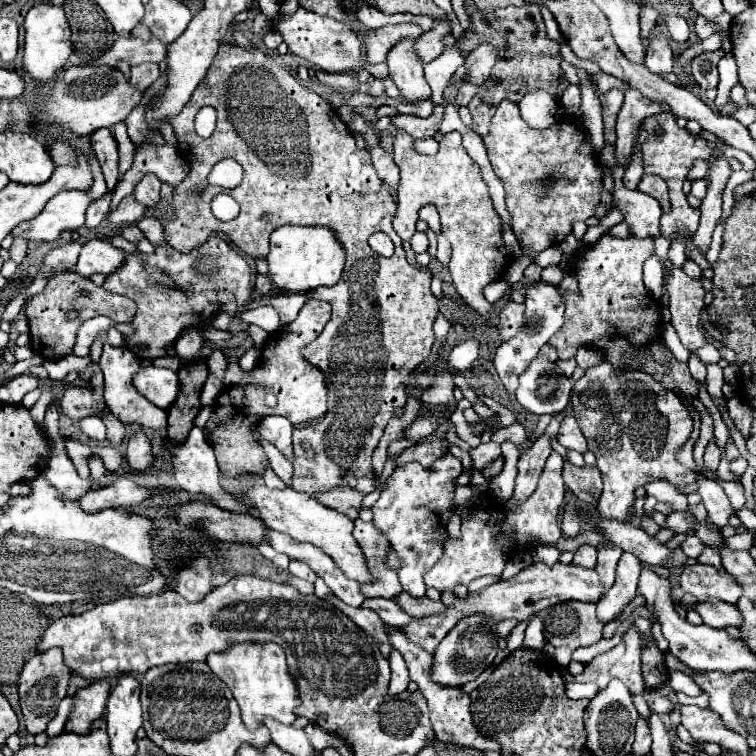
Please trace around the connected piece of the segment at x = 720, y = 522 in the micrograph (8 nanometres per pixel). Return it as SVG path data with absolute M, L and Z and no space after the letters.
M702 474L698 476L698 494L702 496L702 502L708 510L708 518L712 524L724 528L730 520L730 516L736 516L736 510L730 506L728 496L724 494L722 486L714 480L704 478Z

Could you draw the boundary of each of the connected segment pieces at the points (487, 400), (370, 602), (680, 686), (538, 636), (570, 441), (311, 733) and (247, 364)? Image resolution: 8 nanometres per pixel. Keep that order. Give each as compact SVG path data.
M478 391L477 396L481 401L486 404L489 408L491 408L493 411L495 411L499 416L499 427L508 427L515 422L517 422L516 417L514 414L508 410L506 407L504 407L499 402L495 401L491 397L485 396L481 391Z
M368 598L362 602L362 608L370 608L378 612L378 616L386 622L386 626L392 626L392 628L402 628L406 626L406 622L412 622L412 618L394 600Z
M680 670L670 672L668 684L670 684L670 688L672 688L674 692L684 692L684 694L688 694L688 696L698 696L698 694L702 692L702 690L692 682L692 678L686 676L686 674L680 672Z
M534 616L532 618L532 622L530 622L530 626L526 628L526 638L524 638L524 648L528 648L528 650L534 650L534 652L540 652L540 650L544 650L544 644L546 644L546 640L544 640L544 636L542 636L542 620L538 618L538 616Z
M564 416L562 420L562 426L558 430L558 442L566 448L566 450L576 450L580 454L584 454L588 448L586 448L586 438L584 434L580 432L578 428L578 422L574 416Z
M310 723L304 728L304 731L311 744L317 751L321 752L327 747L327 741L330 734L320 728L320 726Z
M252 346L250 350L246 350L242 356L240 356L240 366L242 366L242 370L252 370L254 366L256 366L256 360L258 360L258 350L256 350L256 346Z

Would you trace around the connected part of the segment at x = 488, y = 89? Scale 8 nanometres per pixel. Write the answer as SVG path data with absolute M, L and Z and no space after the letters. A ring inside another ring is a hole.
M474 4L466 6L466 14L470 16L468 30L462 32L462 36L456 40L456 46L462 52L472 52L480 44L492 44L498 50L498 58L492 72L478 92L472 96L468 110L472 112L472 130L480 136L488 134L490 120L498 108L498 102L508 99L512 102L520 102L528 92L534 90L546 90L556 100L562 98L564 90L568 88L568 80L560 68L562 56L558 42L550 40L546 34L546 26L542 20L540 6L526 4L526 6L508 6L508 8L488 8L480 10Z

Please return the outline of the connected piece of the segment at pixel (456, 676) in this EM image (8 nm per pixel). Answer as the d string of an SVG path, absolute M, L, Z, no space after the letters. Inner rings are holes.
M470 616L466 618L466 622L460 622L454 630L450 630L450 634L440 642L438 650L434 652L434 664L432 664L430 678L440 686L460 688L466 682L478 678L492 664L496 652L498 652L496 624L490 624L478 616Z

